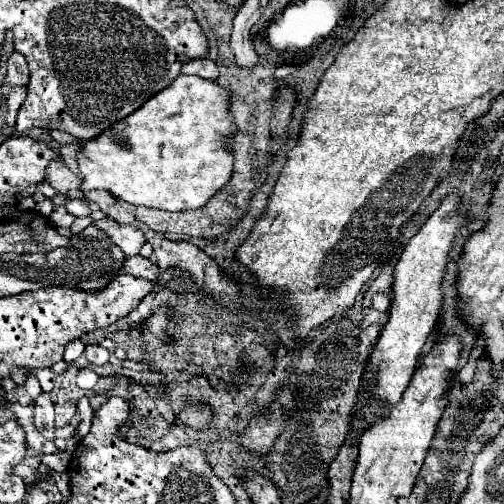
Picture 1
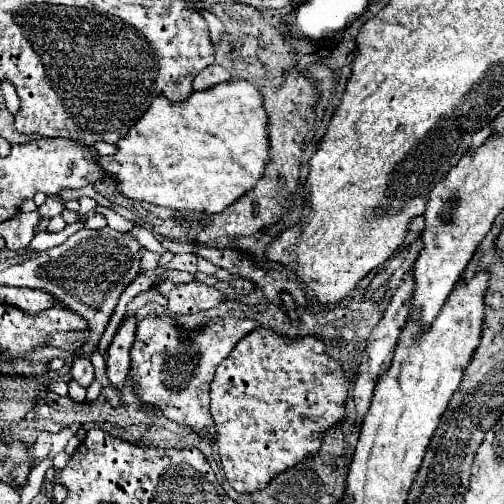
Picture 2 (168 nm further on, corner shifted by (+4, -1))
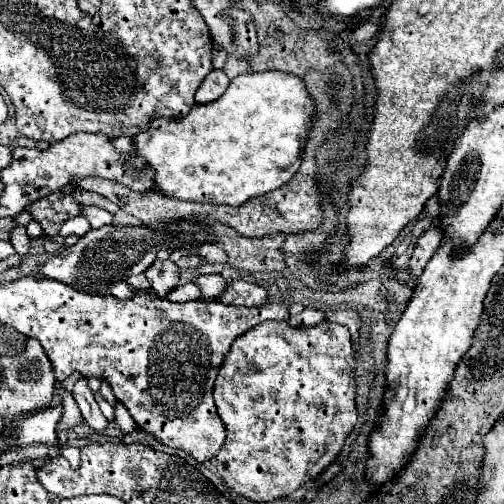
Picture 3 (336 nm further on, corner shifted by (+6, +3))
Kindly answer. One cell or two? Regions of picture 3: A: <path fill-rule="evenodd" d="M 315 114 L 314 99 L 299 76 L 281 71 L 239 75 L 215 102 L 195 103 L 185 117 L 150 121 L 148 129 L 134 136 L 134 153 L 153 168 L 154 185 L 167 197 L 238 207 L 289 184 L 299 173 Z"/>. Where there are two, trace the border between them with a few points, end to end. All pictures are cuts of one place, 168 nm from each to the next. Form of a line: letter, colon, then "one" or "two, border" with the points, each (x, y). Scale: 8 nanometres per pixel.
A: one

